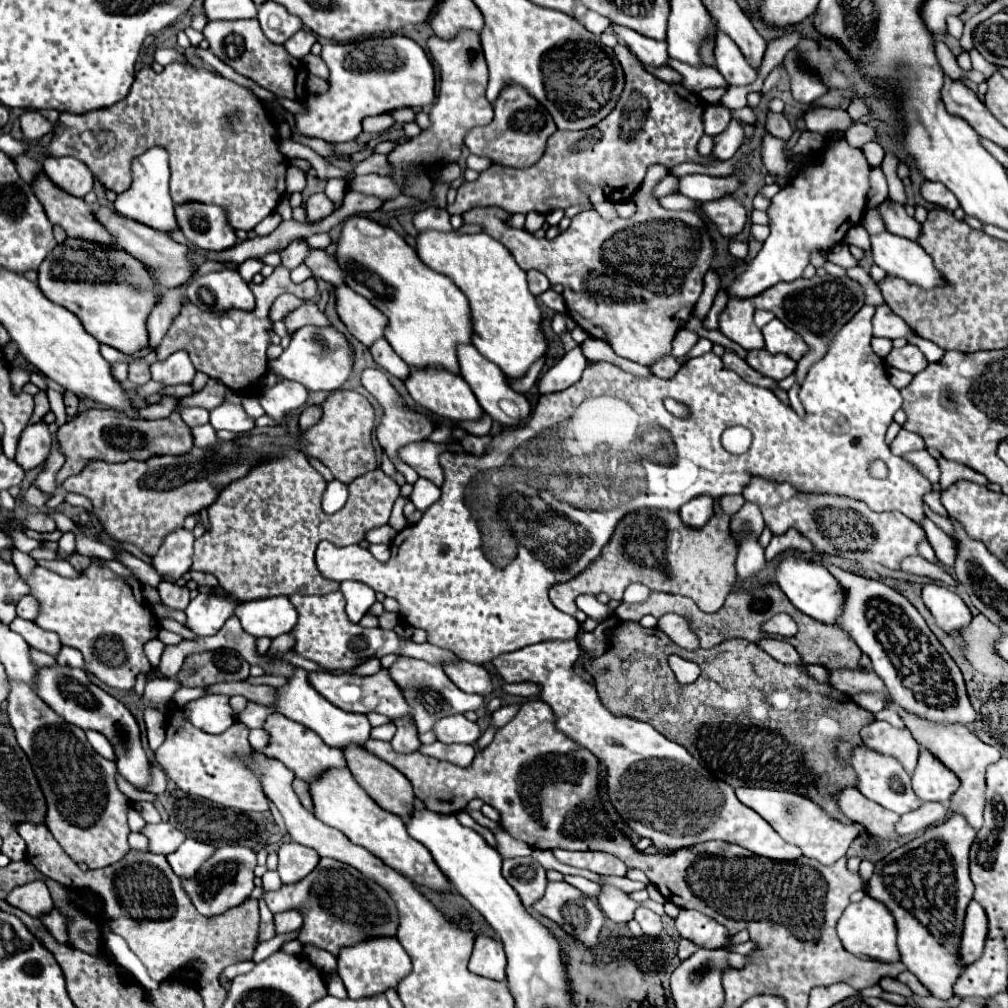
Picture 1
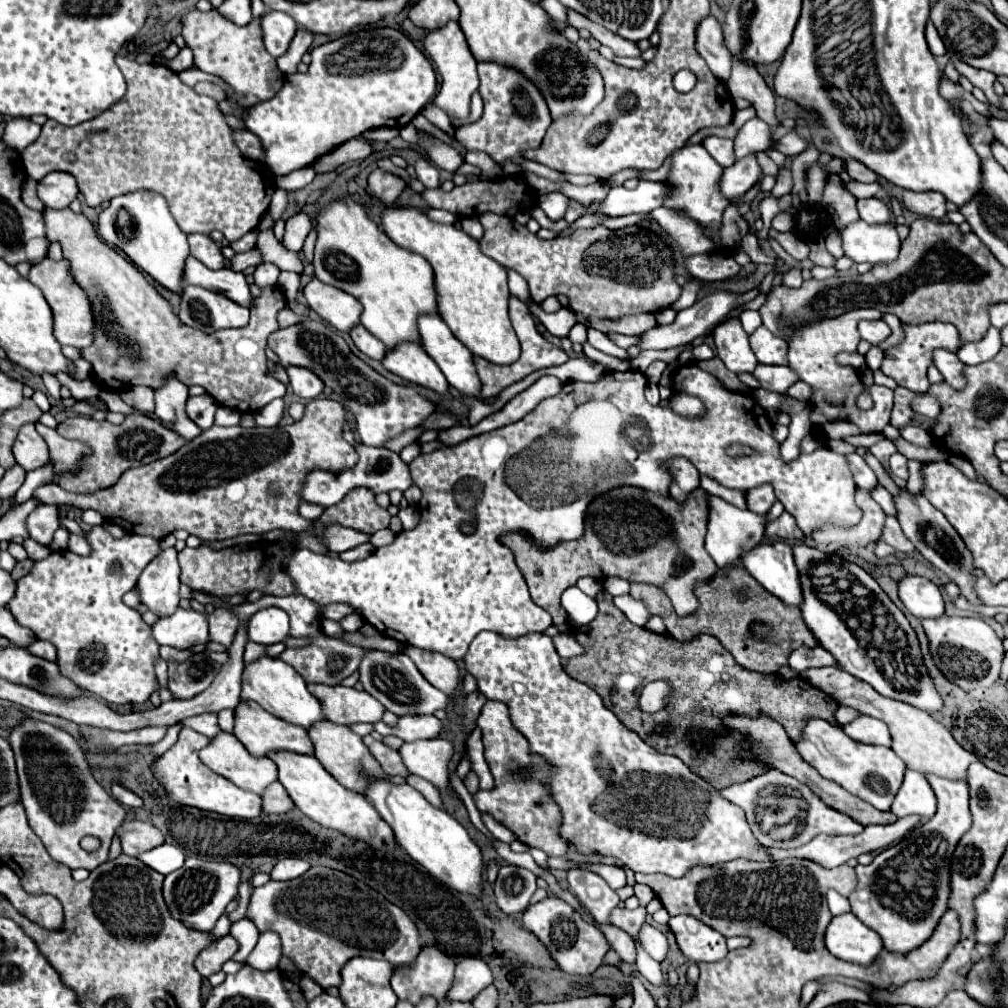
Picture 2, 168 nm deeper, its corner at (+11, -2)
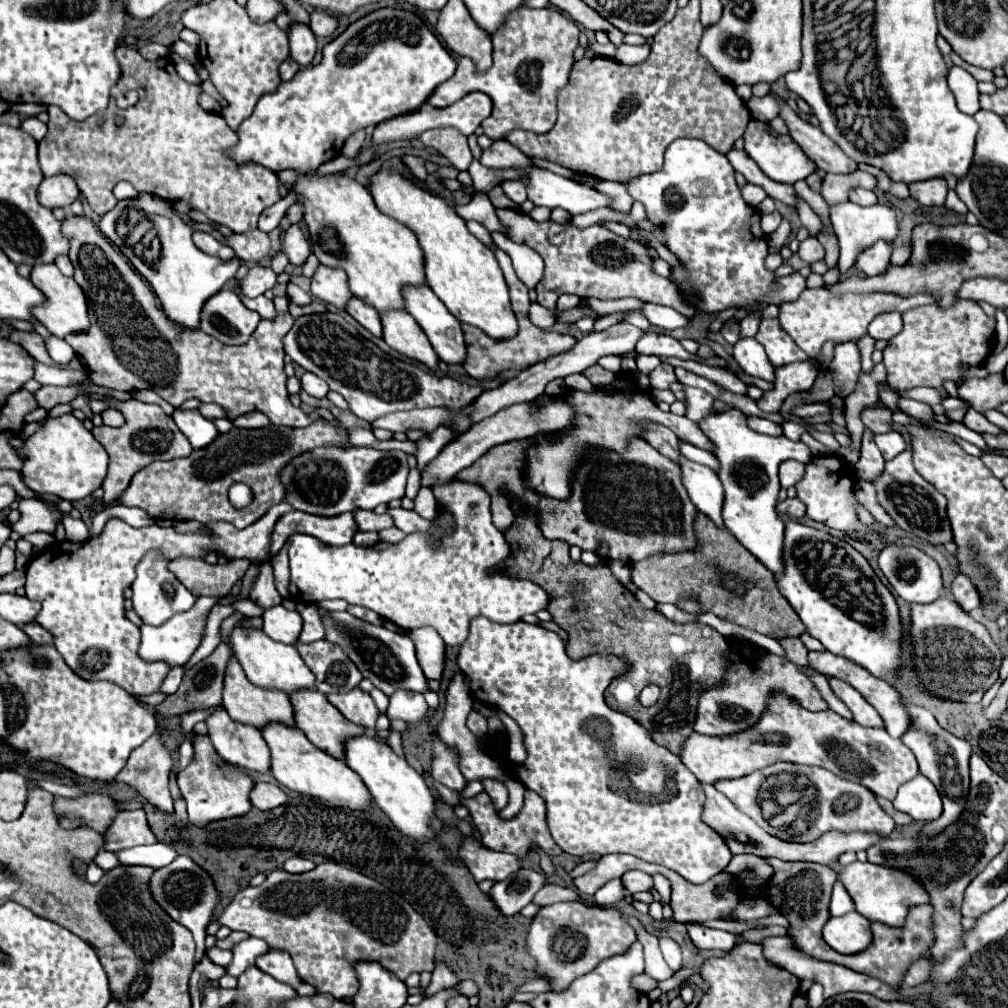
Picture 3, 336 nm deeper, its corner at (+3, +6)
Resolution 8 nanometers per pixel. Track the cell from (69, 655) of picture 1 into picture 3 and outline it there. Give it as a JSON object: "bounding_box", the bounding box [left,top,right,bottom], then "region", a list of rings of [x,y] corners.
{"bounding_box":[23,623,53,645],"region":[[[29,623],[29,625],[23,625],[23,631],[33,639],[33,643],[37,643],[37,645],[47,645],[47,643],[53,643],[53,635],[47,631],[47,629],[43,629],[41,625],[37,625],[37,623]]]}

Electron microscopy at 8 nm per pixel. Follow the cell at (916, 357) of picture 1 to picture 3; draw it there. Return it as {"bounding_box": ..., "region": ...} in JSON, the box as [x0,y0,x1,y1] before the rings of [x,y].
{"bounding_box":[883,299,995,391],"region":[[[959,299],[959,303],[955,303],[949,309],[939,309],[937,305],[923,305],[923,307],[909,309],[903,313],[903,331],[899,335],[895,335],[893,339],[889,339],[889,345],[883,351],[883,363],[889,373],[887,383],[889,383],[889,387],[893,387],[897,391],[913,389],[913,387],[943,389],[941,383],[945,379],[955,381],[959,377],[959,363],[981,365],[985,361],[985,357],[991,351],[993,335],[995,335],[995,319],[987,317],[983,313],[983,309],[973,301]]]}

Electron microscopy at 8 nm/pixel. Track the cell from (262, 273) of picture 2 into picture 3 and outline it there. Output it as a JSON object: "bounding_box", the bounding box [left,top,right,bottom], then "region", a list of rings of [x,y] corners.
{"bounding_box":[241,265,277,297],"region":[[[255,265],[251,267],[249,275],[241,281],[241,289],[243,289],[243,295],[257,297],[257,295],[263,295],[267,289],[275,287],[275,283],[277,283],[277,273],[271,267]]]}

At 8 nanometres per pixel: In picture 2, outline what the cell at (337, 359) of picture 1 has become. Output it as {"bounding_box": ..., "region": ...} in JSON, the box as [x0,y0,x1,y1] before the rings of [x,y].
{"bounding_box":[287,367,323,399],"region":[[[289,367],[287,369],[289,383],[293,387],[293,393],[303,399],[315,399],[323,391],[323,383],[315,373],[309,373],[309,369],[301,367]]]}

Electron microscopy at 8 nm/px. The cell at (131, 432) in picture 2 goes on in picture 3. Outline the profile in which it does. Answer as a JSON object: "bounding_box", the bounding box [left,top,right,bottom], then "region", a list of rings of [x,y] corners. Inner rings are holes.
{"bounding_box":[93,399,193,503],"region":[[[131,399],[131,401],[121,403],[121,413],[125,415],[123,427],[107,427],[107,425],[93,427],[95,439],[109,453],[109,473],[107,473],[105,481],[101,483],[105,503],[113,503],[127,489],[131,477],[139,469],[149,465],[151,461],[157,461],[157,459],[167,461],[167,459],[187,457],[193,451],[193,447],[189,445],[189,439],[177,429],[175,421],[169,415],[165,415],[159,405],[149,405],[149,403]],[[153,429],[157,433],[151,433]]]}

